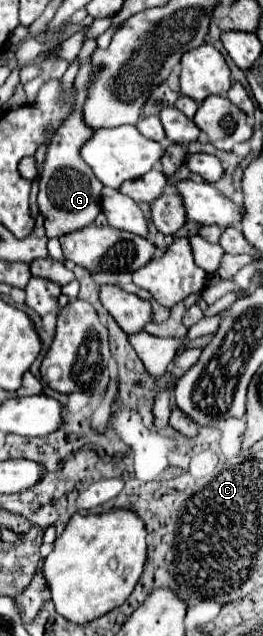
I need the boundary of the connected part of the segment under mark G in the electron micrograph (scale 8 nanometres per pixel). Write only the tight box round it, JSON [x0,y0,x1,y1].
[39,62,103,238]

